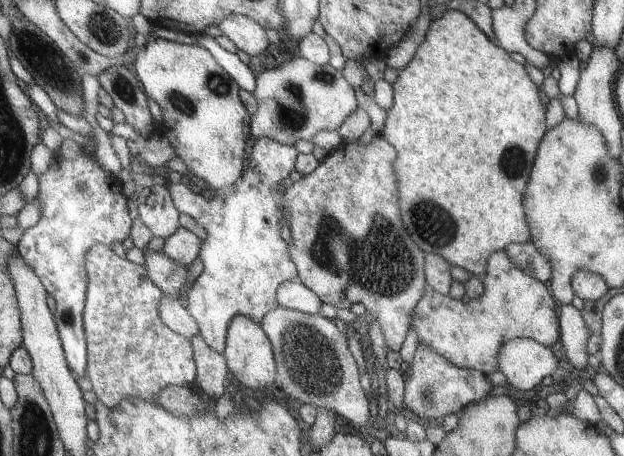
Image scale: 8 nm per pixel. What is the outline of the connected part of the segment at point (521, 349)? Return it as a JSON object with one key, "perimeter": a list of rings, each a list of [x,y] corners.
{"perimeter":[[[514,338],[498,350],[498,371],[506,376],[508,387],[512,386],[518,390],[524,390],[524,392],[538,386],[538,382],[544,376],[557,374],[558,362],[560,360],[556,360],[556,356],[550,347],[530,339]]]}

